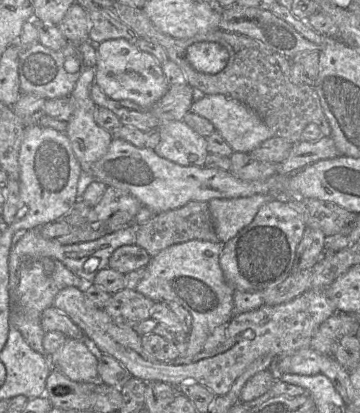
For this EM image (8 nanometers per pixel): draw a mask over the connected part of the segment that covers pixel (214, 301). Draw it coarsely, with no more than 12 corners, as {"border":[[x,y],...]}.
{"border":[[190,240],[150,258],[136,290],[192,316],[181,355],[233,317],[224,243]]}

